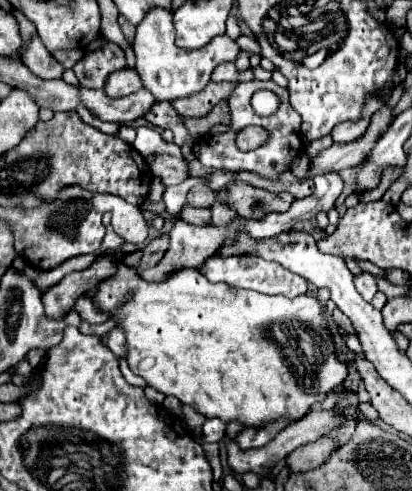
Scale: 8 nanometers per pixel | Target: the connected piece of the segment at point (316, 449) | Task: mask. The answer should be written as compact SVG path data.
M326 437L320 439L318 443L310 443L306 447L298 447L294 449L284 463L288 465L290 473L294 471L308 471L308 469L316 469L318 465L322 465L322 459L326 459L326 455L330 455L330 451L334 451L334 439Z

